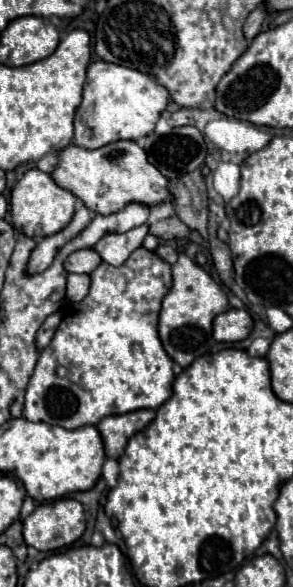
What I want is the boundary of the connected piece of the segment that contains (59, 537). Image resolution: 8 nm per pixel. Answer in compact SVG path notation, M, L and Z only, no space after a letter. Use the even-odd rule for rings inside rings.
M60 498L36 506L24 520L24 540L36 550L48 552L70 546L84 532L84 508L72 498Z

